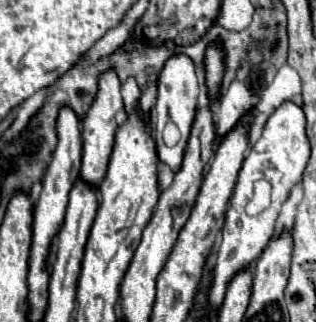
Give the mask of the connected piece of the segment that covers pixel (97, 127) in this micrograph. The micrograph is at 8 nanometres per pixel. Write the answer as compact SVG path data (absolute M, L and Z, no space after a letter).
M107 69L99 75L97 81L97 93L95 99L83 119L83 163L81 163L81 177L85 181L89 181L91 185L99 185L101 179L105 177L107 171L107 161L113 149L113 139L115 139L115 129L117 129L117 121L115 115L117 111L123 109L123 99L121 99L121 81L115 73L115 69Z

